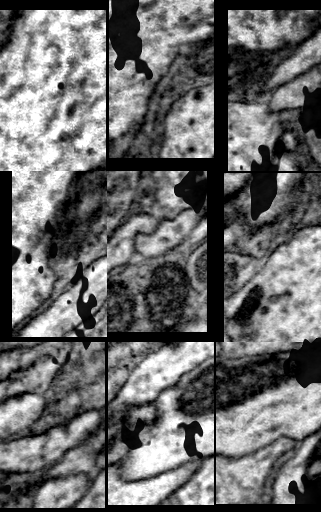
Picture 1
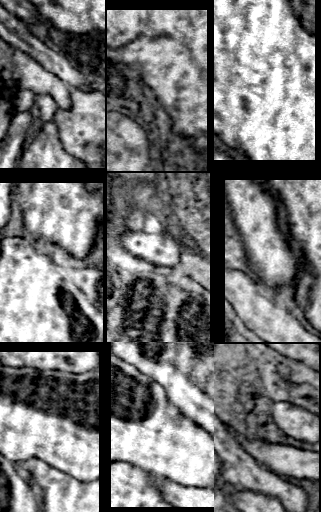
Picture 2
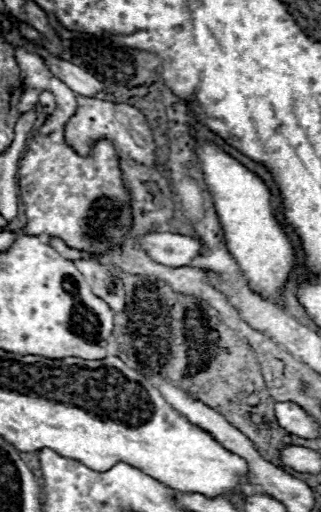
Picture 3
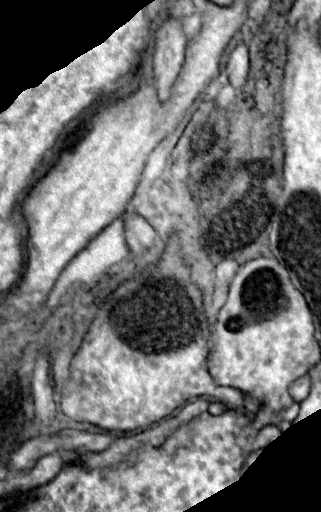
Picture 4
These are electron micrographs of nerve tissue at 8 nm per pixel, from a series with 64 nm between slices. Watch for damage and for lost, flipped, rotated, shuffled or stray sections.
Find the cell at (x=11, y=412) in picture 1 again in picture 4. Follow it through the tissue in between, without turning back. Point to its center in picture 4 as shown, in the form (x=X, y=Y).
(x=238, y=66)

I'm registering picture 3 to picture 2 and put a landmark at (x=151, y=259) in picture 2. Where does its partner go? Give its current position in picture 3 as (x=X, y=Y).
(x=156, y=257)

